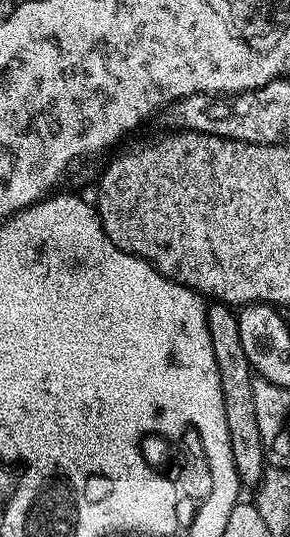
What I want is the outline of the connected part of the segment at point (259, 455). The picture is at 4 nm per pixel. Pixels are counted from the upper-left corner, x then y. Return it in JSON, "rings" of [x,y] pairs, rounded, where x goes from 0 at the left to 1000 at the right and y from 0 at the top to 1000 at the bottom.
{"rings":[[[728,562],[710,575],[717,624],[731,628],[731,657],[745,657],[745,680],[759,695],[759,724],[772,732],[772,777],[786,777],[786,814],[800,821],[800,858],[814,866],[824,901],[838,909],[886,909],[924,875],[910,821],[897,821],[897,797],[883,791],[883,752],[872,750],[869,709],[879,700],[855,665],[841,665],[841,642],[828,635],[821,579],[797,566]]]}

